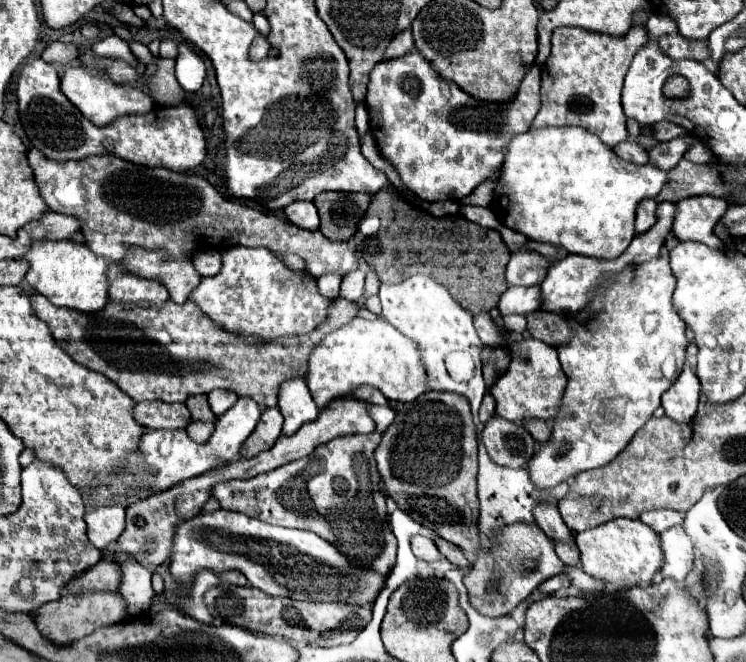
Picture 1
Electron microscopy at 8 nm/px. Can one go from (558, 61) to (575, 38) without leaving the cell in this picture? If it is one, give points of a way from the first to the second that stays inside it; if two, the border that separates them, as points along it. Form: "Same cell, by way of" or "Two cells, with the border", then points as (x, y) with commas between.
Same cell, by way of (571, 61), (571, 48)

